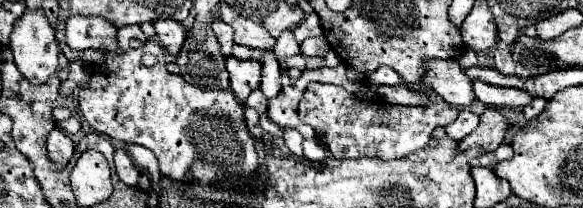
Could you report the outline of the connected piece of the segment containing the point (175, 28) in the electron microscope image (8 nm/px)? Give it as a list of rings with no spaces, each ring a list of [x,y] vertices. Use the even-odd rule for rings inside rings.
[[[154,20],[152,24],[156,28],[156,36],[158,36],[160,44],[166,46],[168,54],[176,56],[186,38],[186,28],[176,20]]]

